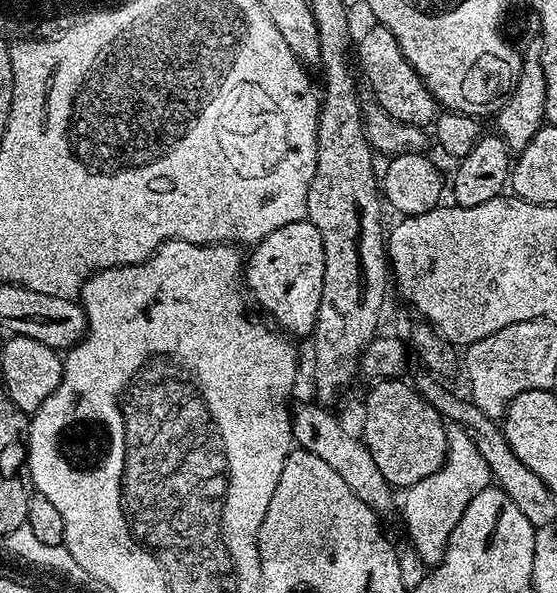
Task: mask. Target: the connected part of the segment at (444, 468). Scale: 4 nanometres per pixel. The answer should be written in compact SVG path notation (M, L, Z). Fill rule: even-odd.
M452 426L447 432L447 455L445 462L435 471L435 475L427 475L427 479L419 479L419 483L410 485L404 490L405 525L409 528L407 538L425 567L437 565L443 559L447 539L451 539L451 531L455 531L455 523L463 519L463 511L467 511L467 503L479 495L479 491L490 488L491 474L483 455L479 455L479 447L471 443L469 436Z

